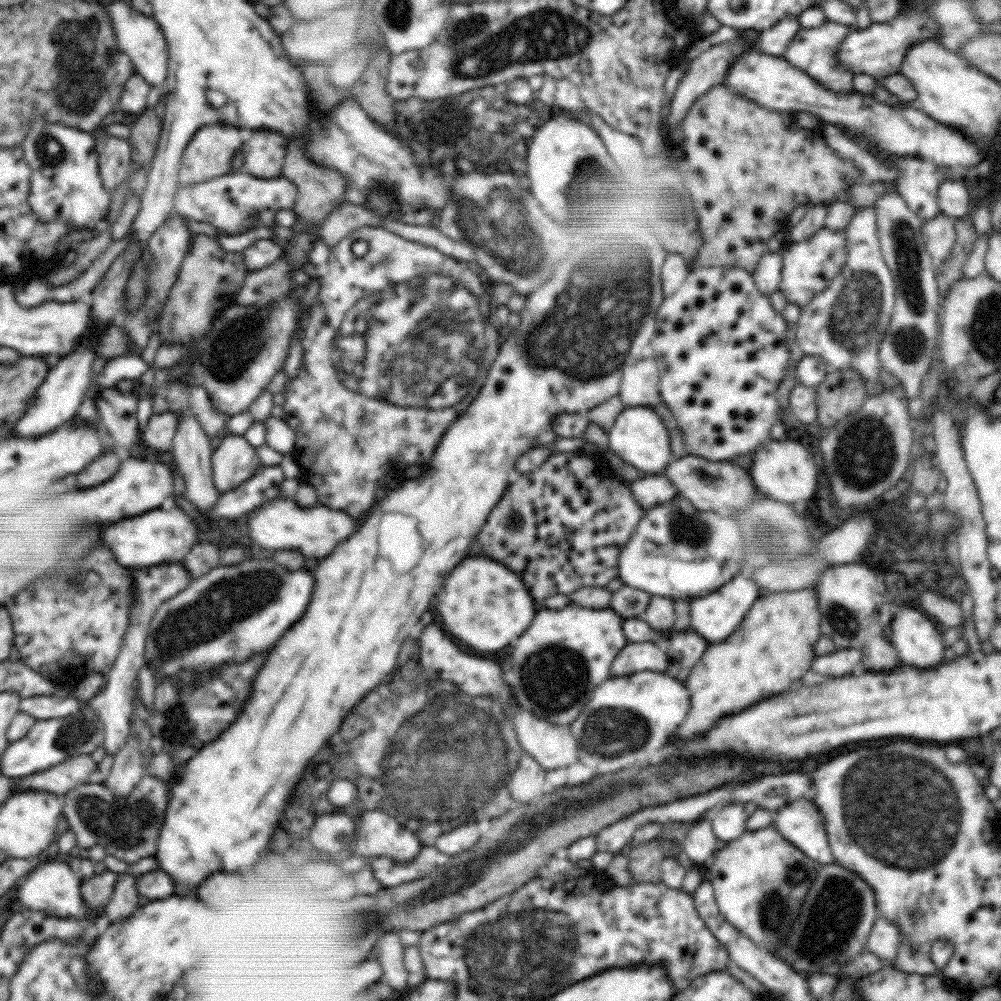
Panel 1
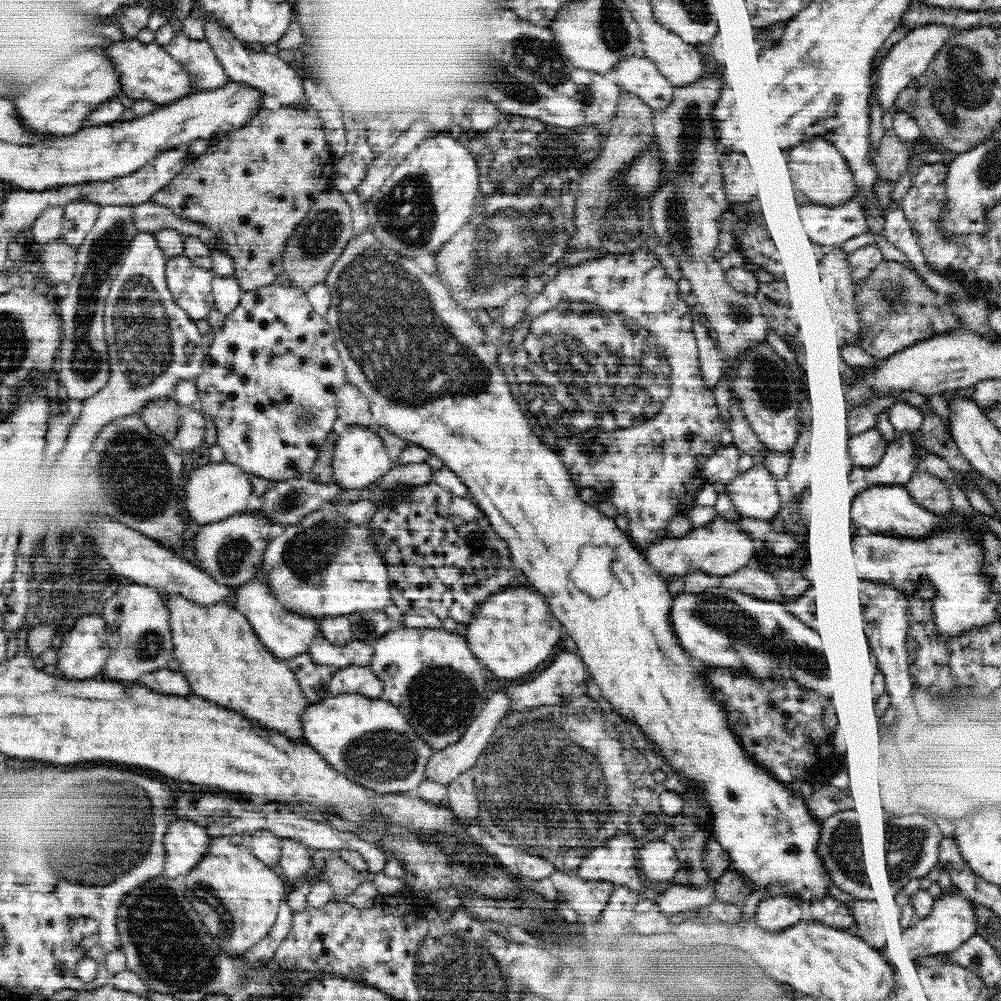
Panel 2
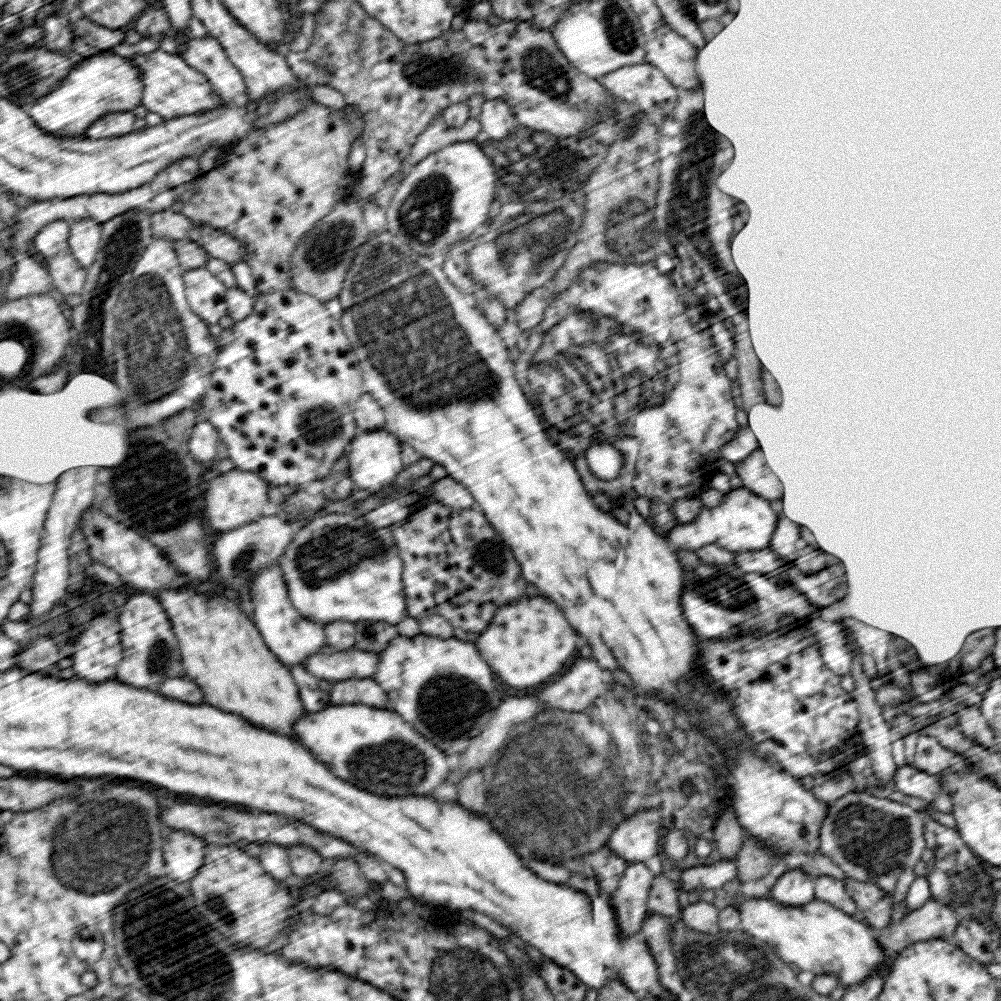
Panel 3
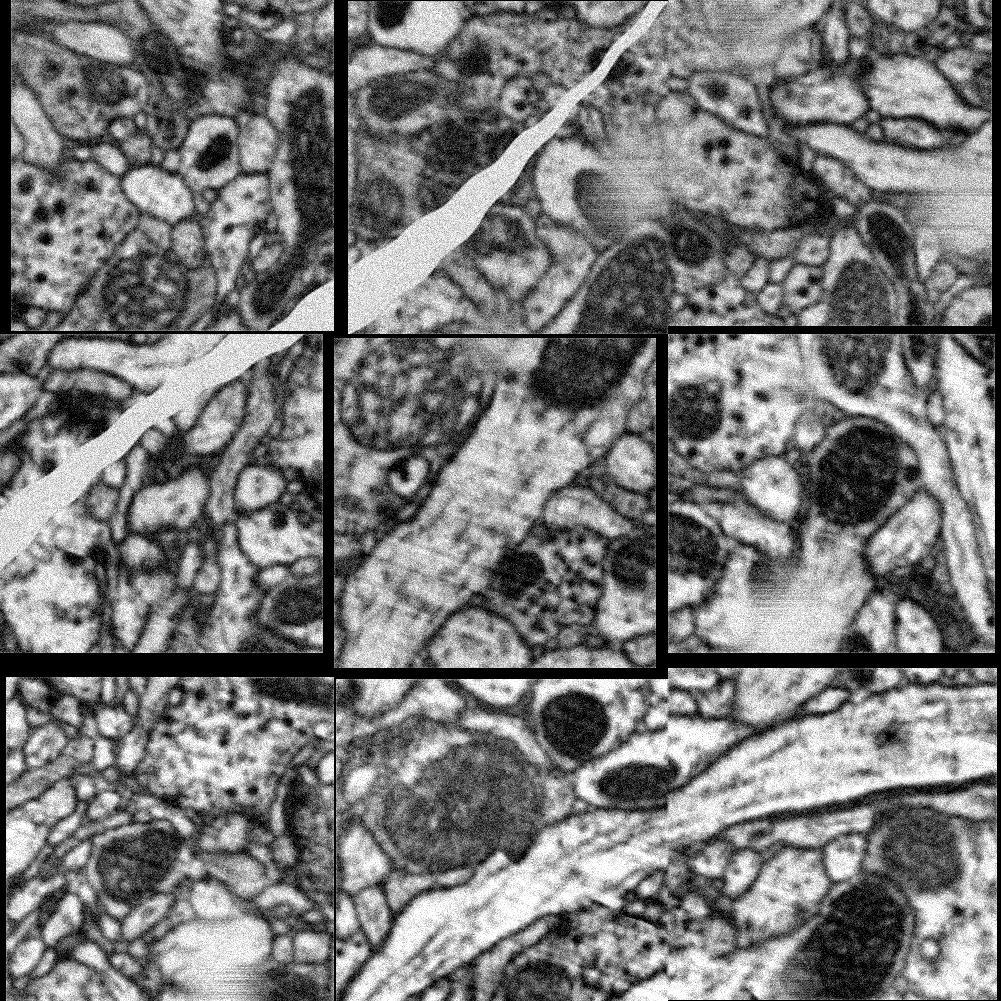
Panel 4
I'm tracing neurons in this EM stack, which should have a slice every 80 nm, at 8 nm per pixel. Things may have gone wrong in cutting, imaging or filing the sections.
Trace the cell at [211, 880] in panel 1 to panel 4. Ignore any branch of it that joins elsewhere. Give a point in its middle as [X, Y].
[212, 900]

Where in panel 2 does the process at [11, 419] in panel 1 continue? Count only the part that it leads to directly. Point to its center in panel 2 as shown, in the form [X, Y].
[989, 392]

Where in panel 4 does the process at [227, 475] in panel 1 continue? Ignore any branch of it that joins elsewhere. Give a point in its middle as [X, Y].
[258, 487]

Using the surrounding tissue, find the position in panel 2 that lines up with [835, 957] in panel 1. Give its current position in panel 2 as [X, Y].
[162, 978]

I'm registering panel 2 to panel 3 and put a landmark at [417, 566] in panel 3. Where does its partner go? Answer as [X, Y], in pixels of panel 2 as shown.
[408, 555]

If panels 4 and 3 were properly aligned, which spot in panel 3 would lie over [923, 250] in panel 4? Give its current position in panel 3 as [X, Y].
[89, 251]

